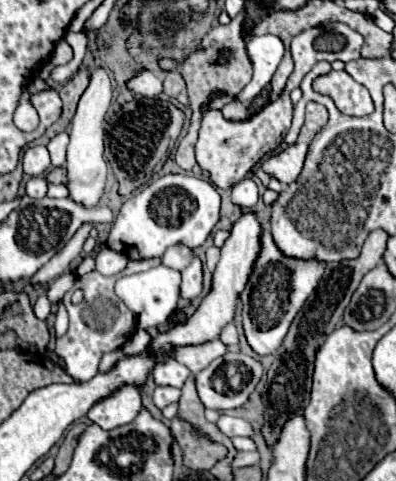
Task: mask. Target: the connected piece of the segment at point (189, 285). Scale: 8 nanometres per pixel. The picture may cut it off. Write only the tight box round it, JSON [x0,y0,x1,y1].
[181,258,203,300]

